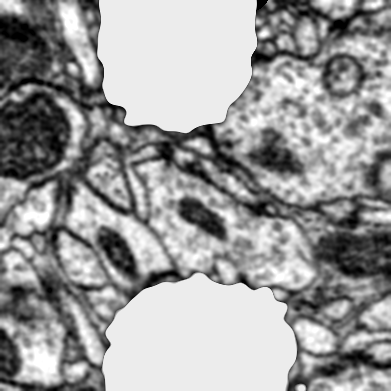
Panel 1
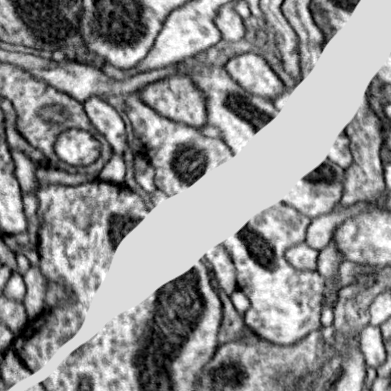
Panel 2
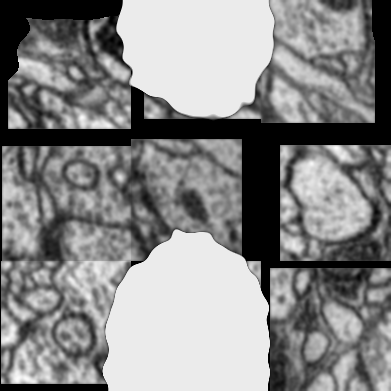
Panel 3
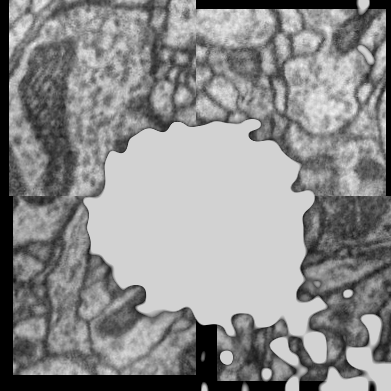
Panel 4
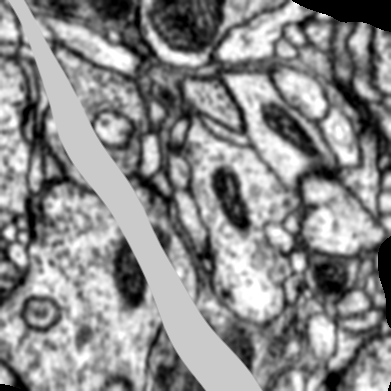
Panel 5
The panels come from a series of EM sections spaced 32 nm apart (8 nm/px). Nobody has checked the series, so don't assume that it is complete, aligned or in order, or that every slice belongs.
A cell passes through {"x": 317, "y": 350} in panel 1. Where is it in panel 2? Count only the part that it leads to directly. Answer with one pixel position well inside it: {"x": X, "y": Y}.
{"x": 372, "y": 347}

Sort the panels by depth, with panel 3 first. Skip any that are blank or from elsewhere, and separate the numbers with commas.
3, 1, 5, 4, 2

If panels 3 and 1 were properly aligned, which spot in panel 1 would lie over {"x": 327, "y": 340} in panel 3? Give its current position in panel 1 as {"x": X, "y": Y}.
{"x": 333, "y": 319}

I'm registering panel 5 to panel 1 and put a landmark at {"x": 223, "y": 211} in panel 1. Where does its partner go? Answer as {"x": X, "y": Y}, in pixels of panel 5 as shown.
{"x": 218, "y": 217}

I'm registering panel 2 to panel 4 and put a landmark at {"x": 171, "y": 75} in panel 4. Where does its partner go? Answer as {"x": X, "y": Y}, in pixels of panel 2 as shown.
{"x": 24, "y": 263}

